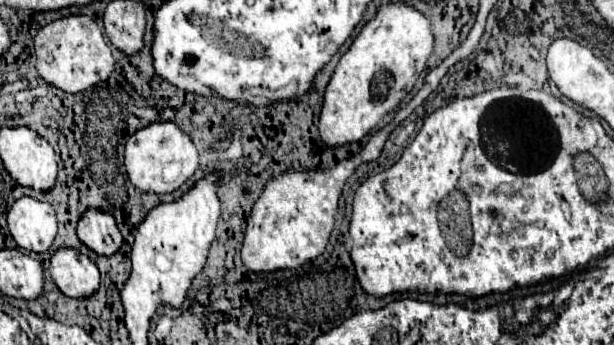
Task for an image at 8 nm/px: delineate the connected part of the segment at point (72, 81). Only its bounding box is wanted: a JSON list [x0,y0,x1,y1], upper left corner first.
[34,16,114,92]

